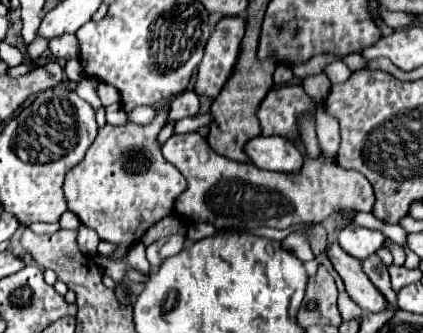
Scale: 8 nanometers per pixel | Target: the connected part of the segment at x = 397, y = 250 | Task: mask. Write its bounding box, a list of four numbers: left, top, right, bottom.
[384,239,406,265]

